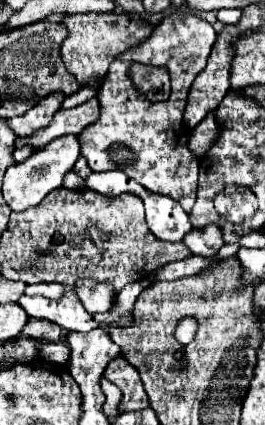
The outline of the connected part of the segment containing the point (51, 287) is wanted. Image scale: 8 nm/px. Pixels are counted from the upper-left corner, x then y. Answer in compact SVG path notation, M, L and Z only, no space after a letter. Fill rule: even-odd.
M38 283L26 287L26 295L42 295L46 299L60 299L62 293L64 293L64 285L60 283Z

